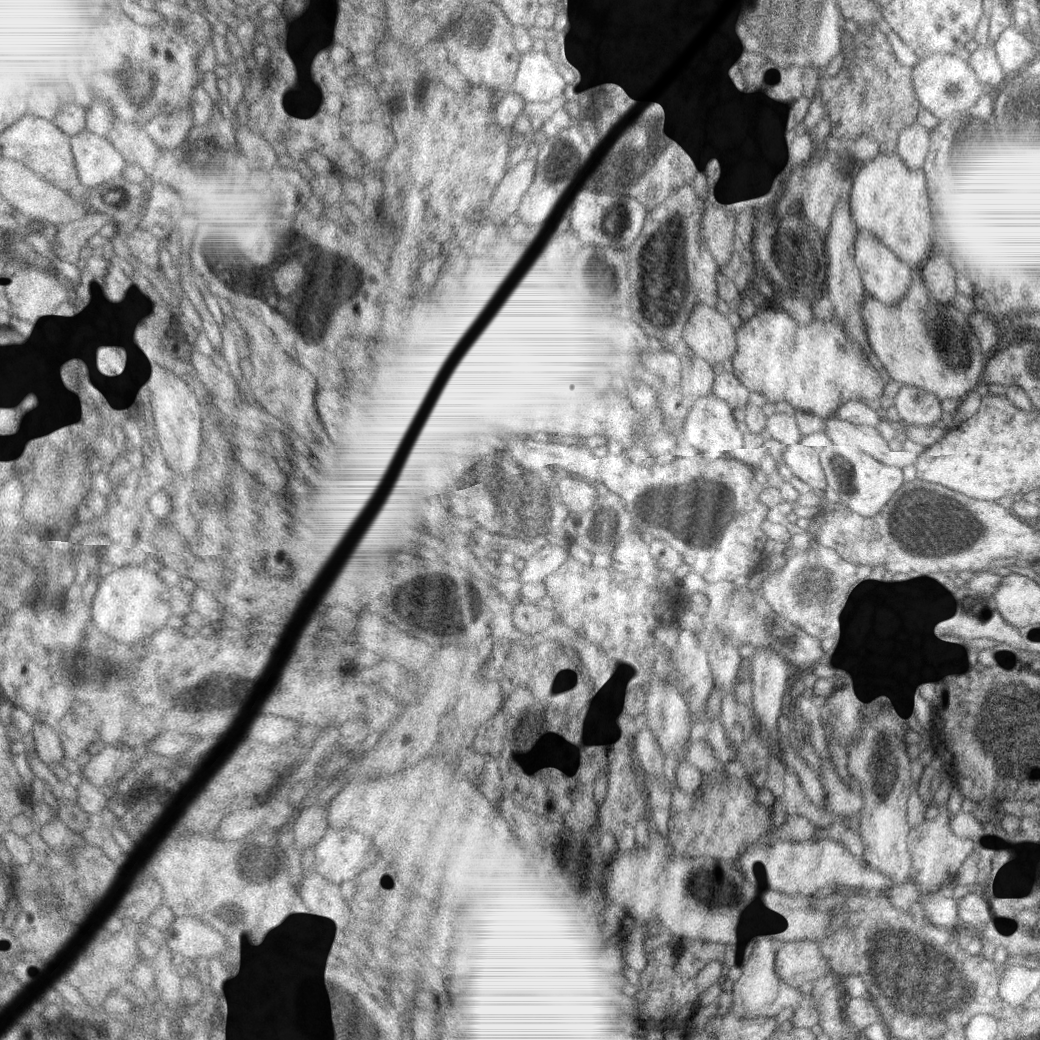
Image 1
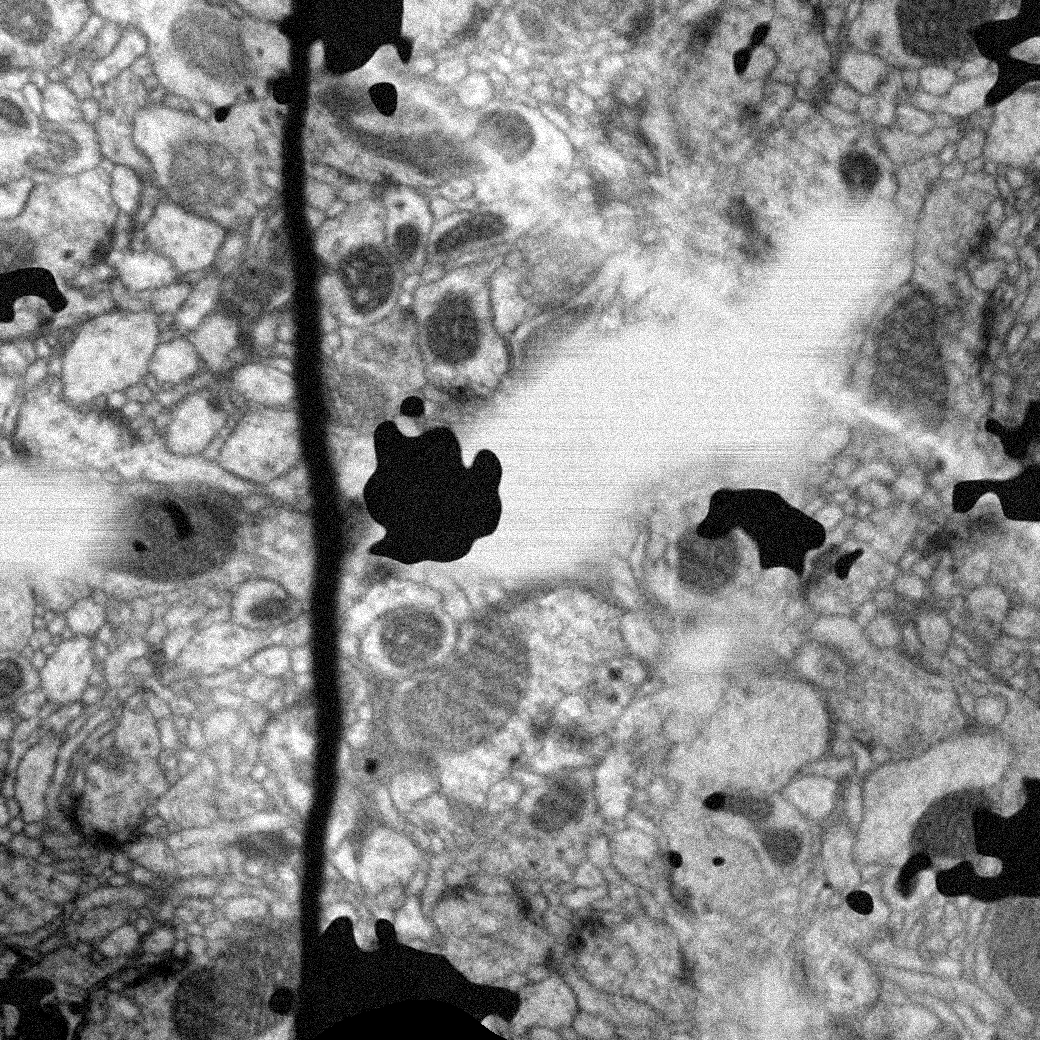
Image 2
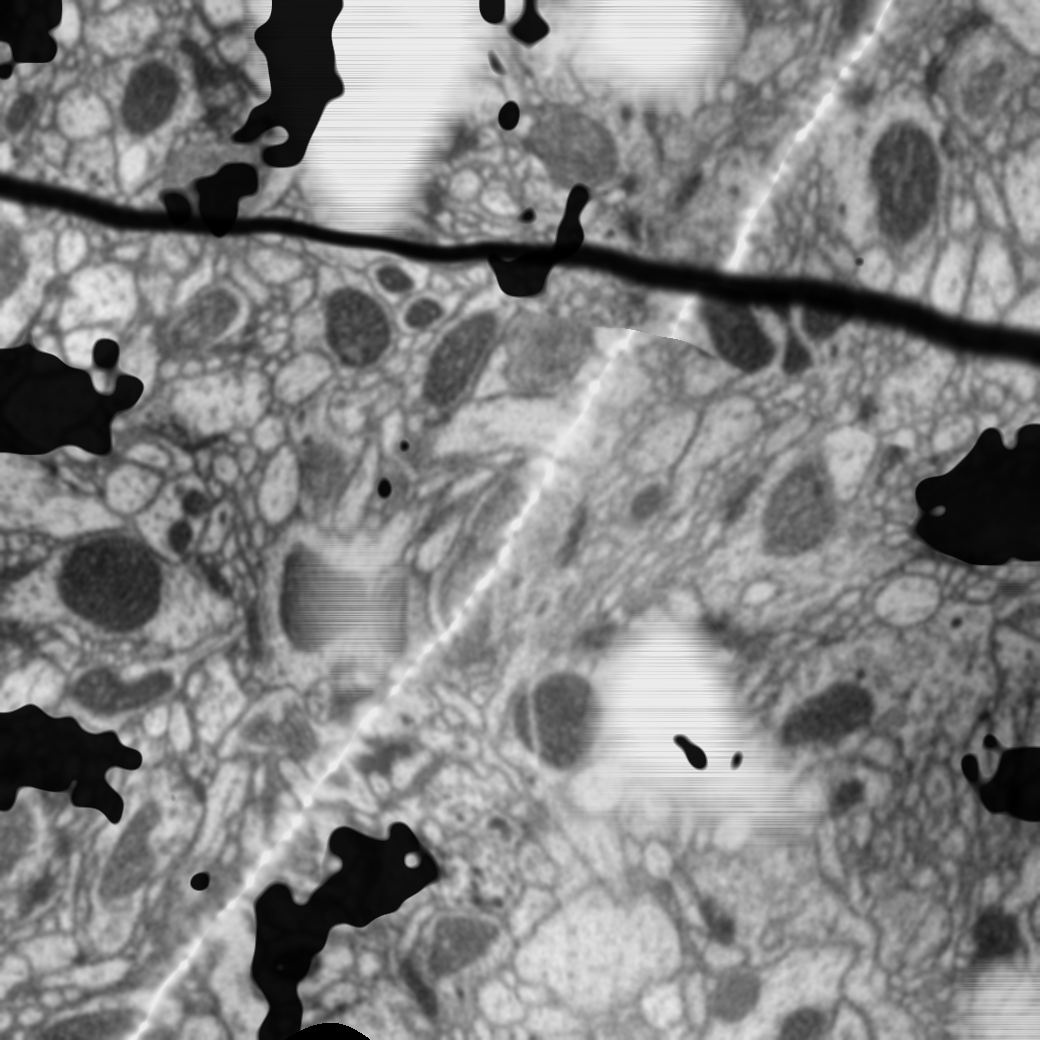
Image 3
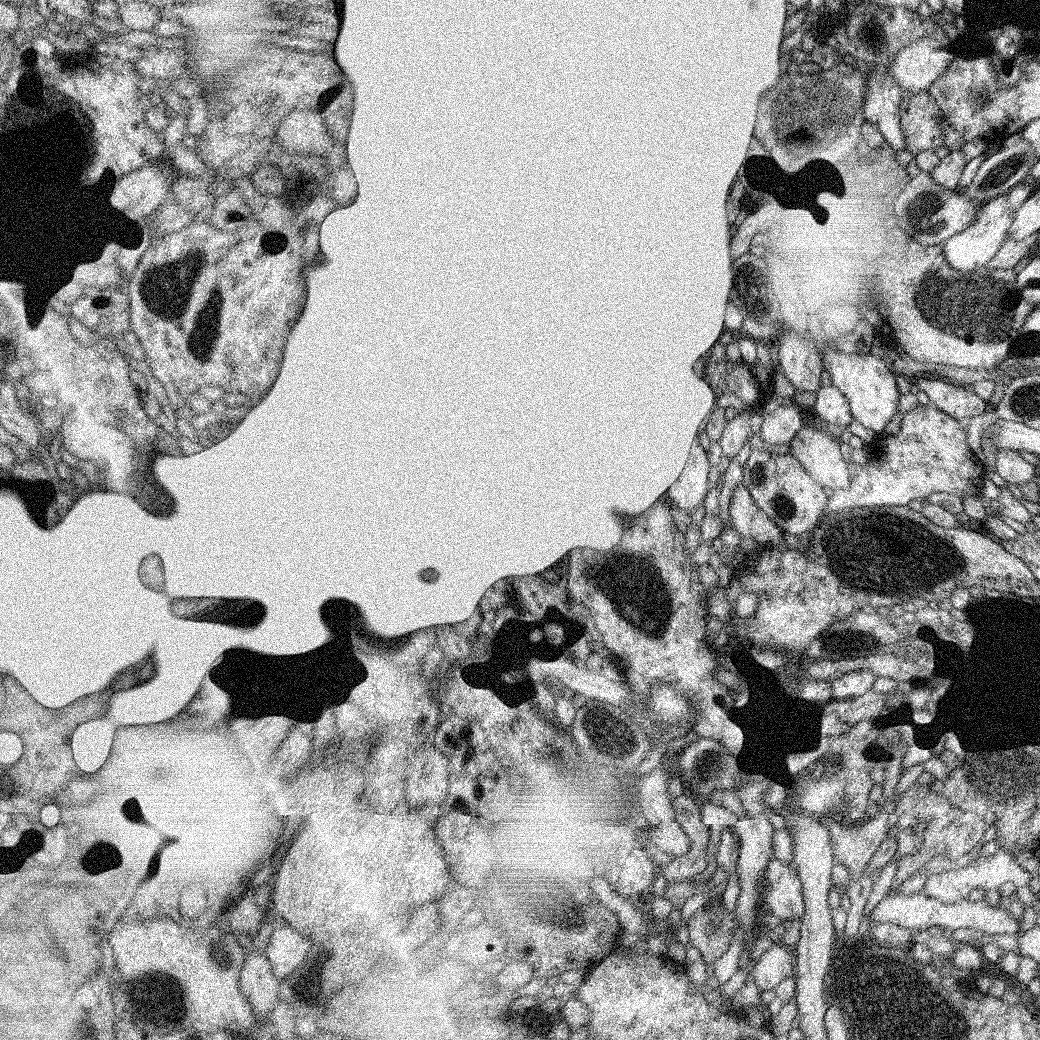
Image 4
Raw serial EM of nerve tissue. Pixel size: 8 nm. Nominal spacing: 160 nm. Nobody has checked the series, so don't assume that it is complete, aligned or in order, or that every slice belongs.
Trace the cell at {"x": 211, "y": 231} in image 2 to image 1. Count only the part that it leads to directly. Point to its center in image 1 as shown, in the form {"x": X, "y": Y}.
{"x": 889, "y": 197}

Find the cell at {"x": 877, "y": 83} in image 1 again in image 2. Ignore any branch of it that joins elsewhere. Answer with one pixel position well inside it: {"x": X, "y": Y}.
{"x": 124, "y": 94}

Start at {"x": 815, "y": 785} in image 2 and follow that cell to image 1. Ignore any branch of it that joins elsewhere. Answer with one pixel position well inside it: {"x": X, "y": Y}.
{"x": 342, "y": 856}

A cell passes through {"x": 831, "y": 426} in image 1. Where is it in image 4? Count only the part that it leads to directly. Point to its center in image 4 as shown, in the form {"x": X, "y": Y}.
{"x": 821, "y": 455}

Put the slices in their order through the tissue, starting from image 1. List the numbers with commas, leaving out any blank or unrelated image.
1, 3, 4, 2

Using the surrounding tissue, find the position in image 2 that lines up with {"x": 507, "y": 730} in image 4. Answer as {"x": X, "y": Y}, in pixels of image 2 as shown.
{"x": 557, "y": 658}

